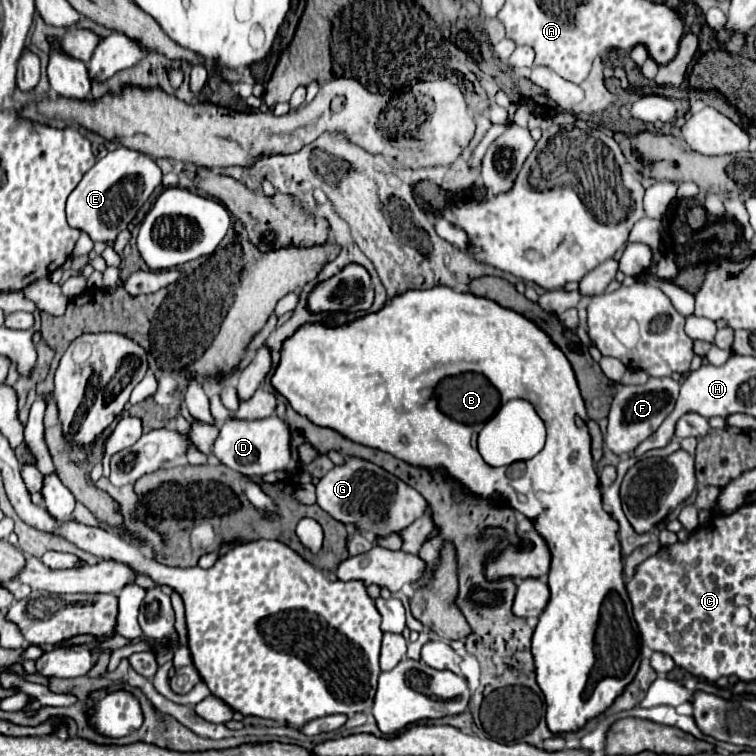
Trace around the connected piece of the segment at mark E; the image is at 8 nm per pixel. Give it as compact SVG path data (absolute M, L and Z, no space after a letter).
M118 146L116 150L100 158L86 172L80 184L68 196L68 202L66 202L68 224L72 228L78 228L90 234L94 242L114 242L116 236L122 230L126 230L128 224L134 220L140 206L160 186L160 180L162 180L162 170L154 162L154 158L138 150Z

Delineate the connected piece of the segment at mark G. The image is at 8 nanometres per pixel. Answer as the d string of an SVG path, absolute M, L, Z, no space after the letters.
M348 456L342 466L334 466L332 470L328 470L316 484L316 496L316 502L322 510L326 510L342 524L352 524L372 542L374 536L400 532L404 528L402 524L410 524L424 512L428 512L426 500L412 486L392 476L384 468L356 456Z

